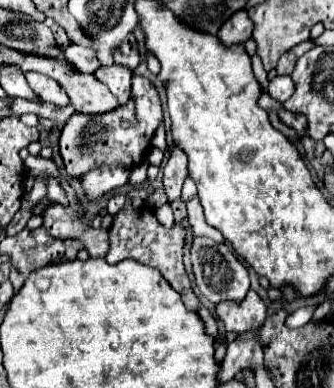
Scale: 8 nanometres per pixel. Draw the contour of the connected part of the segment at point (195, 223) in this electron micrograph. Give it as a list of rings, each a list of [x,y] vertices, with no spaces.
[[[192,198],[192,200],[186,204],[186,208],[188,208],[188,224],[190,224],[190,228],[192,228],[192,232],[194,232],[196,236],[206,236],[206,238],[210,238],[210,240],[224,242],[224,236],[222,236],[216,228],[212,228],[212,226],[206,224],[204,214],[202,214],[202,206],[200,206],[200,200],[198,200],[198,198]]]

